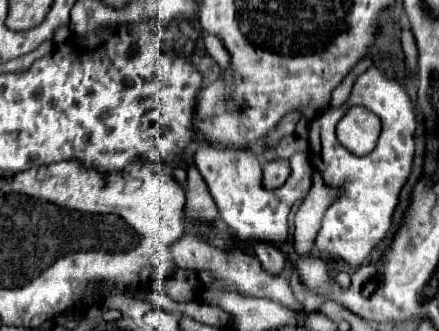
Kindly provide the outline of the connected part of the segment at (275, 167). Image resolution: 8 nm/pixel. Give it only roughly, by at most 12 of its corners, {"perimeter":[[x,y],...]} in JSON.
{"perimeter":[[286,159],[264,163],[264,185],[280,187],[290,177]]}

